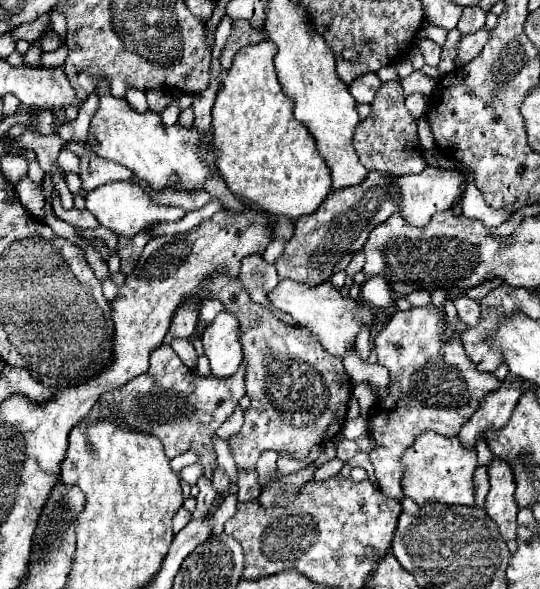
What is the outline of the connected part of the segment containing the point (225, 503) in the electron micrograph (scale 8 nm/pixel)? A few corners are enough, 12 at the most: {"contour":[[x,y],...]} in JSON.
{"contour":[[234,494],[222,498],[214,512],[212,532],[220,534],[224,522],[236,512]]}

